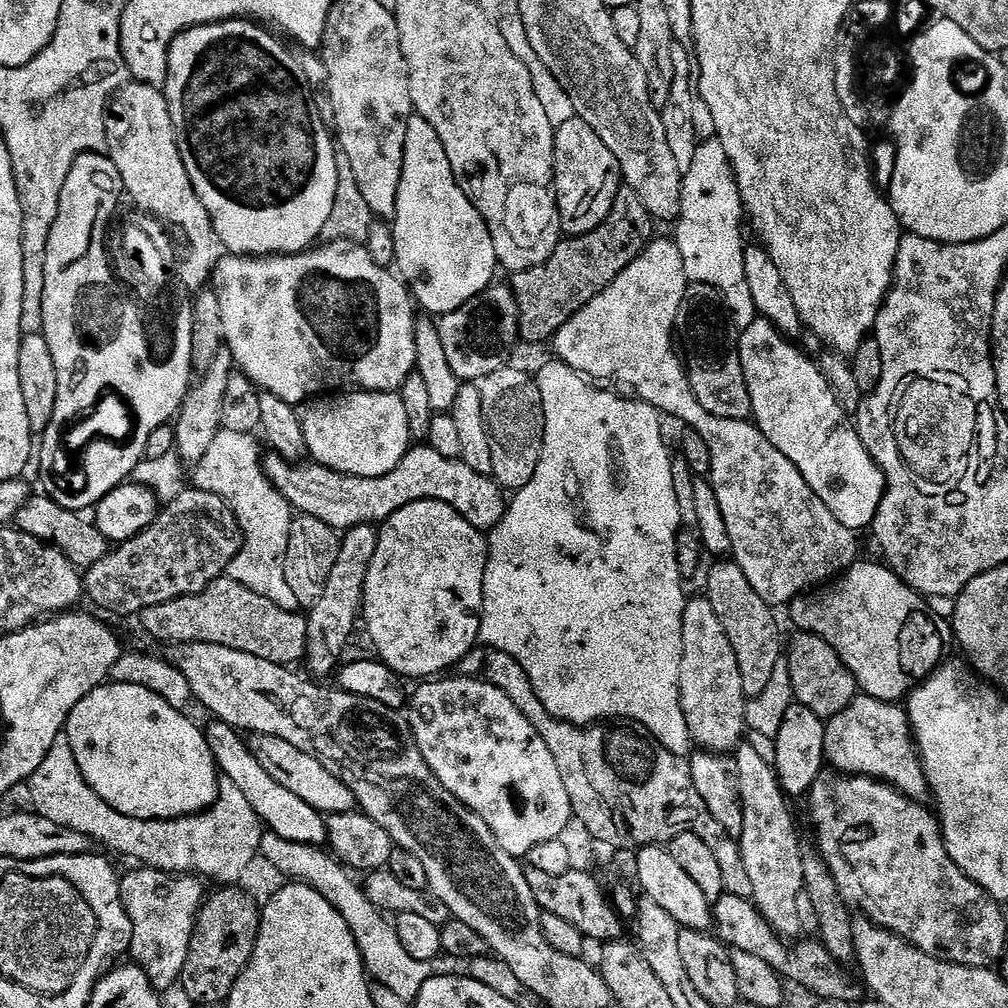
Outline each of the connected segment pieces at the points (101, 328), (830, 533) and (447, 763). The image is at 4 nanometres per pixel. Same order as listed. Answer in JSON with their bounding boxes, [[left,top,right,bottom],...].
[[38,152,194,513],[550,238,858,606],[407,675,574,858]]

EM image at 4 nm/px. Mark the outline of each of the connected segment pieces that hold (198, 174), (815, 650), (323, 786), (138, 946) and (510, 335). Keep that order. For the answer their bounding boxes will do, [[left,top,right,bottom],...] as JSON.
[[162,18,338,258],[786,632,858,718],[250,735,357,814],[120,866,206,994],[438,283,520,382]]

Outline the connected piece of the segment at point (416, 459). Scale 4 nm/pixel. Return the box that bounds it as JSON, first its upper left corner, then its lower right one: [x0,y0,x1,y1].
[262,446,506,530]

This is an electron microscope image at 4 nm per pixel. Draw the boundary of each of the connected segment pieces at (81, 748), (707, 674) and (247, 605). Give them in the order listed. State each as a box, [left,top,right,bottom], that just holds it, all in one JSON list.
[[66,682,219,820],[680,594,748,754],[142,574,308,666]]

